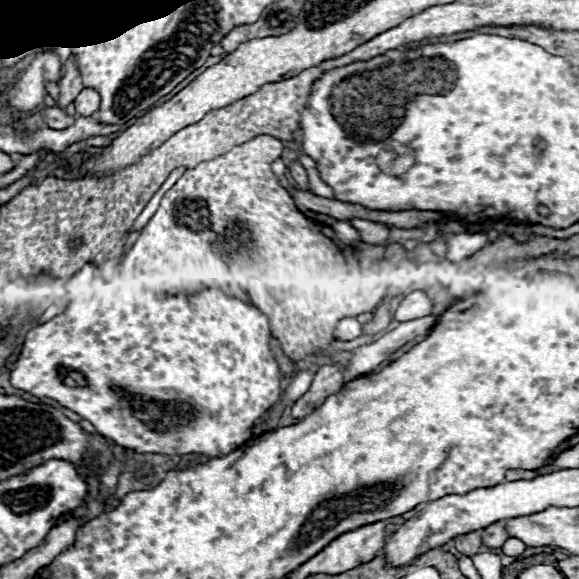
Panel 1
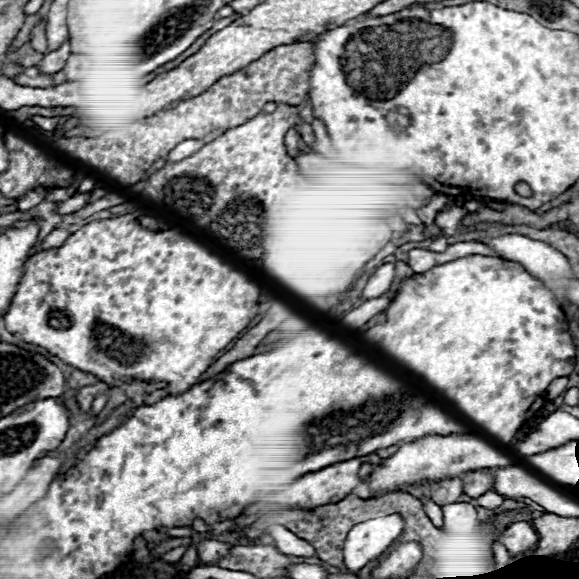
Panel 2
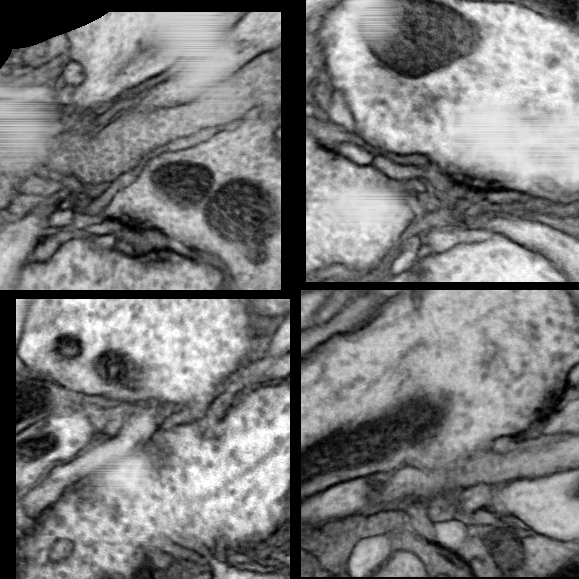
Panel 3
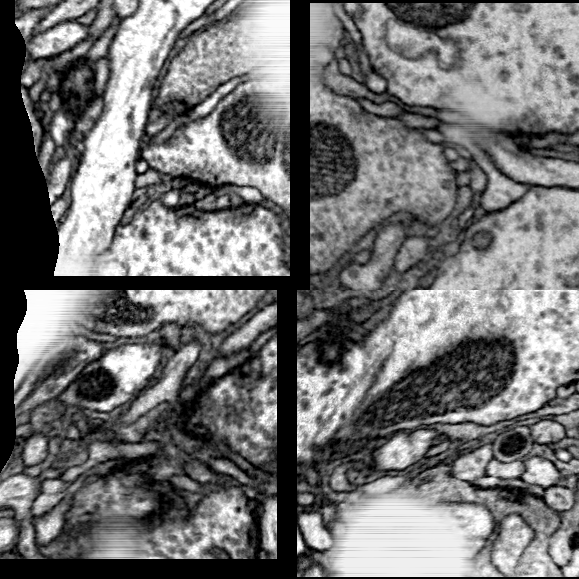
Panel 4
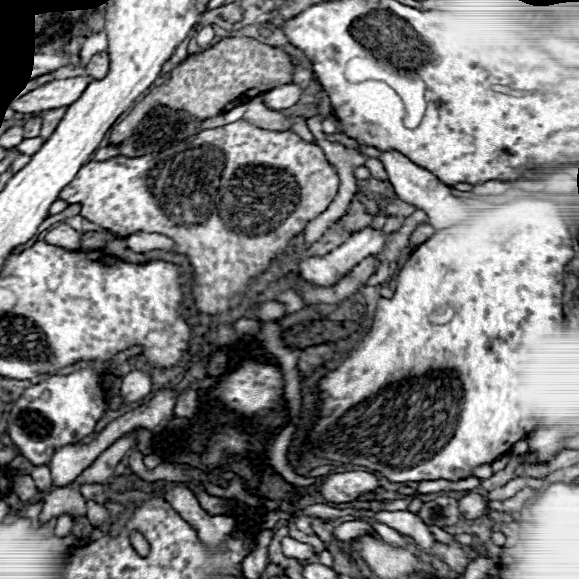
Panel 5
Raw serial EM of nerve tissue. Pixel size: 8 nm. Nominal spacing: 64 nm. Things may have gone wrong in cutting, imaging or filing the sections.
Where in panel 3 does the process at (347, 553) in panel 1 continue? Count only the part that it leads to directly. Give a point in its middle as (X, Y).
(341, 501)

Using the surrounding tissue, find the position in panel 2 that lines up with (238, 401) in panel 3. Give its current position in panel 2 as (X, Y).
(226, 373)

